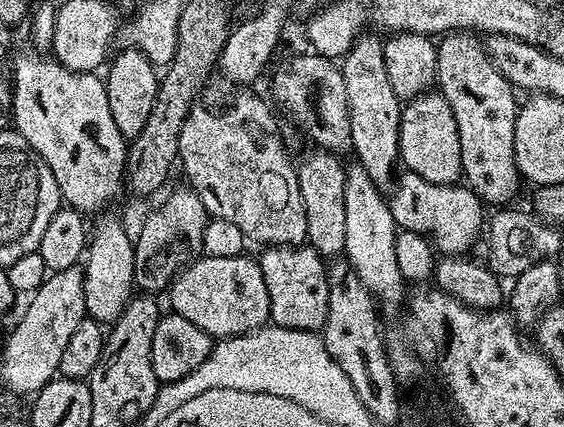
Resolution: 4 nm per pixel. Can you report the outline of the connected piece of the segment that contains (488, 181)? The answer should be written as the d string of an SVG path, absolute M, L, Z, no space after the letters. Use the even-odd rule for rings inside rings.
M449 33L437 43L436 86L451 105L451 113L455 113L455 125L459 125L464 182L480 197L482 204L512 204L519 184L515 153L519 99L513 96L514 86L492 63L482 40L471 33Z

